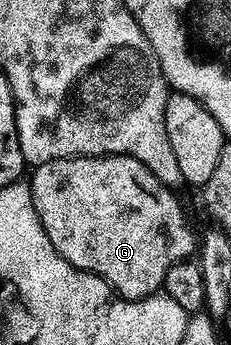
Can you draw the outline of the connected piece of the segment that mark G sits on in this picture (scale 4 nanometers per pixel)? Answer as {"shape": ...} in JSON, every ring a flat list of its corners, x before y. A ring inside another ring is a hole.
{"shape":[[69,156,65,160,52,160,46,164,36,165,32,172,33,180,30,179,28,185,33,195,35,214,39,214,39,222,43,226,47,238,51,238,51,246,55,246,57,253,67,262,71,262,71,266,75,266,80,272,90,272,106,280,113,287,113,291,124,300,142,300,144,296,154,295,164,285,167,272,176,264,188,261,192,257,189,256,192,252,194,255,195,232,193,236,193,228,189,225,189,216,185,213,180,198,173,193,176,191,170,185,155,178,155,174,151,174,151,170,147,170,147,166,143,166,143,162,130,156]]}

